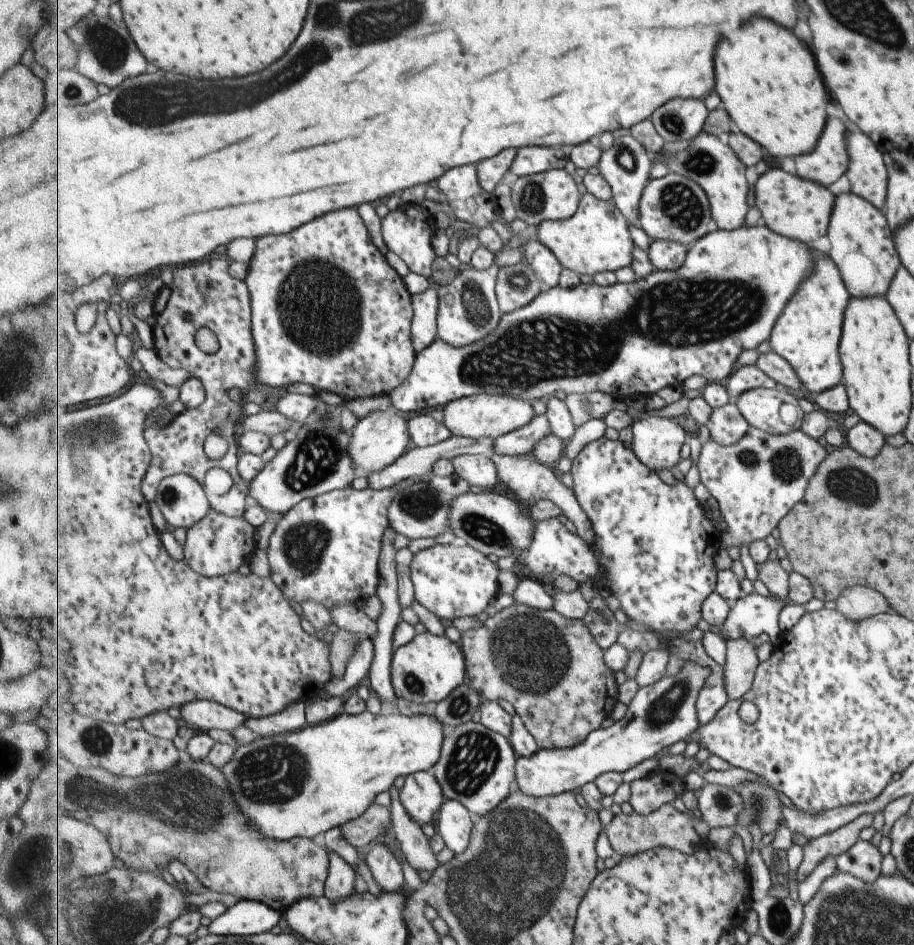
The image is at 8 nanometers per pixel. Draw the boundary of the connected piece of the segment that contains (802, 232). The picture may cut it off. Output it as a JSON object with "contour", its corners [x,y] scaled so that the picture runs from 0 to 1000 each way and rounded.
{"contour":[[[849,178],[841,179],[828,189],[826,214],[834,224],[838,238],[844,243],[858,251],[882,257],[889,256],[903,248],[905,233],[908,233],[914,211],[903,198],[893,193]]]}

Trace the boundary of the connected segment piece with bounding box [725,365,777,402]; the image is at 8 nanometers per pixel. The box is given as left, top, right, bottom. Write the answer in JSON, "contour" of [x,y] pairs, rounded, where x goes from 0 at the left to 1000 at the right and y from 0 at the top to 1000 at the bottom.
{"contour":[[[817,386],[802,393],[800,398],[795,400],[793,408],[796,411],[800,423],[803,425],[804,422],[822,412],[830,410],[847,412],[850,408],[850,403],[835,394],[830,386]]]}

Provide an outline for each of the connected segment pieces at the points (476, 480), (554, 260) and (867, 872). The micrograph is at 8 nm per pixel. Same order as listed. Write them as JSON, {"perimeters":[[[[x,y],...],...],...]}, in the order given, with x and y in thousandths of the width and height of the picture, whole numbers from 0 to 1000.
{"perimeters":[[[[502,481],[496,487],[499,501],[515,514],[539,516],[548,509],[545,495],[537,484],[528,481]]],[[[579,252],[572,258],[571,265],[575,275],[584,283],[584,287],[597,303],[601,306],[612,304],[612,294],[617,281],[605,266],[588,252]]],[[[940,888],[927,902],[916,905],[914,912],[916,921],[931,924],[954,935],[963,925],[964,909],[961,896],[955,895],[952,890]]]]}

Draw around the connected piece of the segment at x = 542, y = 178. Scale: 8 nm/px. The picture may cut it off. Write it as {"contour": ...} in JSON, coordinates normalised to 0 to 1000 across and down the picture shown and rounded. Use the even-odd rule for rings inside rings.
{"contour":[[[603,179],[590,184],[574,185],[559,196],[567,231],[582,242],[600,233],[615,234],[625,231],[632,224],[637,212],[629,188],[617,179]]]}

